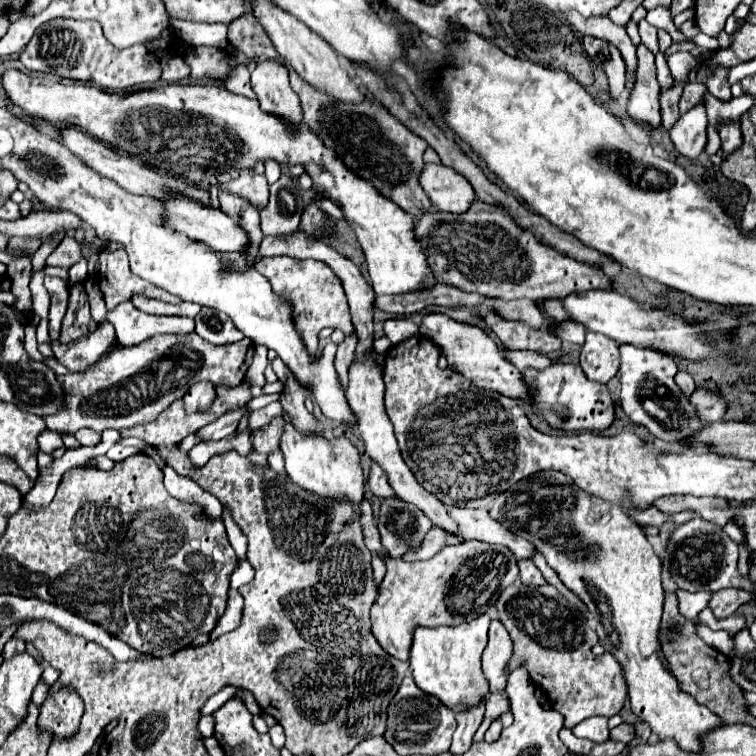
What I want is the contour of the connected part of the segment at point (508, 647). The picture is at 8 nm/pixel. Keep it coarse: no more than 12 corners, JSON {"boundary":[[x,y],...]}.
{"boundary":[[491,620],[483,674],[491,692],[505,690],[505,664],[513,644],[505,626]]}

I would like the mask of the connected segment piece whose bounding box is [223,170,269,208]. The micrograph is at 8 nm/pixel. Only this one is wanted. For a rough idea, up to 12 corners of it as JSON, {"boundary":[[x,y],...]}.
{"boundary":[[255,170],[239,176],[223,188],[249,198],[257,208],[269,200],[267,178]]}

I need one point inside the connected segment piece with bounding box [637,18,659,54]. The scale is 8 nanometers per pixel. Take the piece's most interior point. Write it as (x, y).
(648, 33)

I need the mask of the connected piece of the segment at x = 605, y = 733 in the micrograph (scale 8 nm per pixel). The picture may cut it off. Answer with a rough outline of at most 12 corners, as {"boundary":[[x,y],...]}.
{"boundary":[[601,716],[577,724],[573,734],[593,742],[609,738],[609,726]]}

